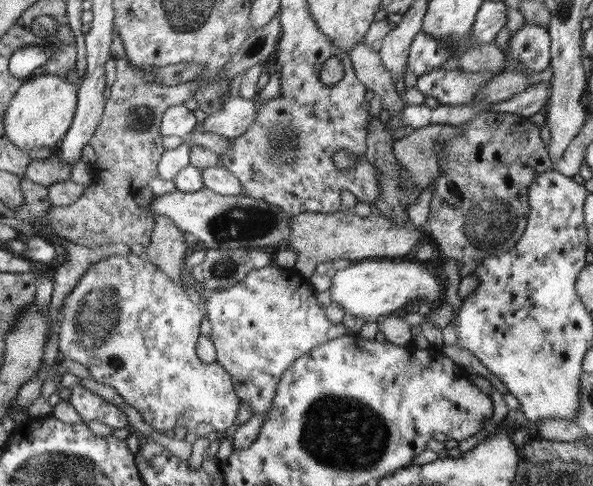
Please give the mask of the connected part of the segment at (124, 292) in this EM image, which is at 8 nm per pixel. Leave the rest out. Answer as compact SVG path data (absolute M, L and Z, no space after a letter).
M130 252L125 256L104 256L91 265L65 298L62 315L57 327L61 358L83 364L93 380L115 388L149 426L165 432L179 426L194 430L199 423L207 423L219 435L233 431L240 402L231 375L219 364L203 362L196 353L200 326L207 316L205 302L175 284L145 255L140 257Z

